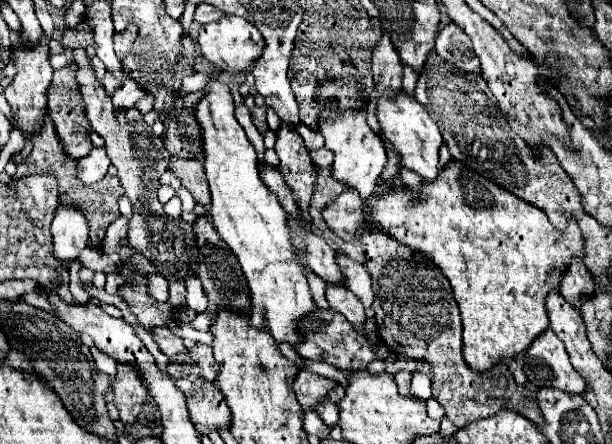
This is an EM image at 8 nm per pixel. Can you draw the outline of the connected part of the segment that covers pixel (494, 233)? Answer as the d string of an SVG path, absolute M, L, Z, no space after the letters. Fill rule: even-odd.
M451 160L433 182L423 182L415 192L405 186L397 188L381 178L377 180L377 192L365 200L357 190L345 188L343 194L325 208L323 218L329 228L347 242L355 240L365 228L375 224L383 234L393 236L399 244L425 254L433 264L437 264L451 282L461 310L465 362L477 372L493 368L503 358L521 354L531 340L549 328L545 296L561 284L561 274L569 260L573 256L583 256L583 236L575 218L571 218L567 230L561 232L549 222L541 208L519 200L509 190L483 178L479 172L473 172L473 168L457 160Z

